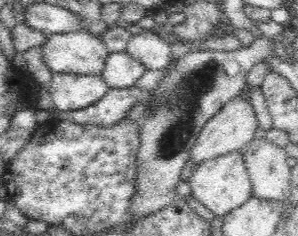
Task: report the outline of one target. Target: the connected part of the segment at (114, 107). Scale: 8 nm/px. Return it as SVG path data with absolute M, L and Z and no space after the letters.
M138 86L112 89L108 92L101 101L92 106L71 112L71 120L76 125L93 125L110 129L125 119L127 112L148 95L148 92Z

